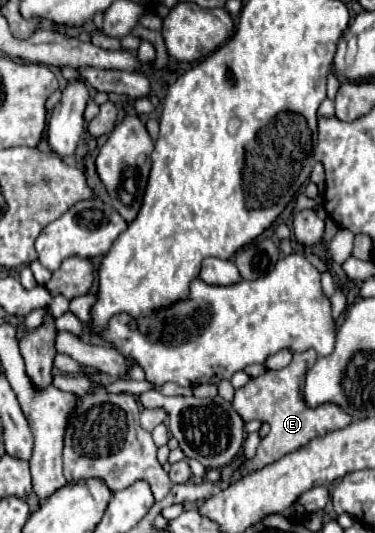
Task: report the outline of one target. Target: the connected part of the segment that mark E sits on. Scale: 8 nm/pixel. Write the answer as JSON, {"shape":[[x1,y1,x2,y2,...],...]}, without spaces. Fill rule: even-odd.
{"shape":[[313,349,295,353,293,361,285,369,281,369,281,371,265,371,263,375,251,379,253,383,249,381,245,387,235,391,235,399,233,399,235,411,243,419,259,419,263,423,269,423,271,425,271,433,267,437,263,437,263,441,259,443,257,453,255,453,253,459,245,461,239,469,235,469,229,479,221,479,217,483,219,489,227,489,229,481,239,481,239,479,245,477,245,473,259,471,265,465,271,465,273,461,279,461,283,455,287,455,291,451,297,451,299,447,307,445,315,437,323,437,325,433,343,429,343,427,347,427,351,423,351,417,341,407,335,407,333,403,319,405,317,409,309,409,303,403,301,387,303,387,307,369,309,369,311,363,315,363,315,359,317,359,317,355,315,355],[255,381,279,381,279,383,255,383]]}

